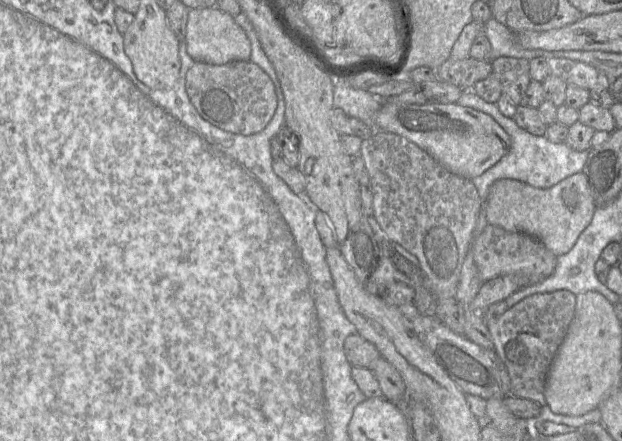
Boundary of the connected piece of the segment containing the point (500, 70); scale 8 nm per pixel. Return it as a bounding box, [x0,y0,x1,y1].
[491,57,530,106]

